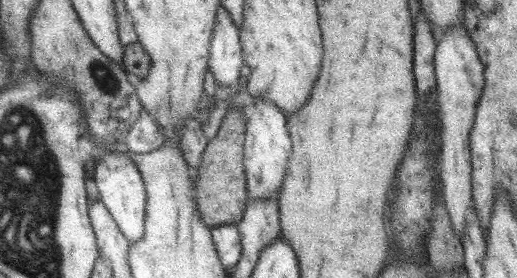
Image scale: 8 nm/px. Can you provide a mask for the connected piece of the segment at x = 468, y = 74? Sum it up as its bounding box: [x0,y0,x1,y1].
[434,19,485,240]

